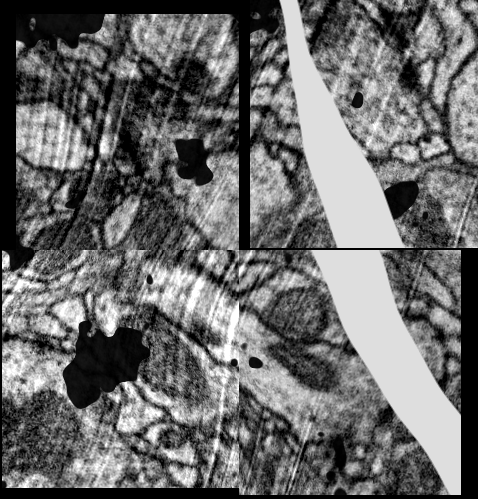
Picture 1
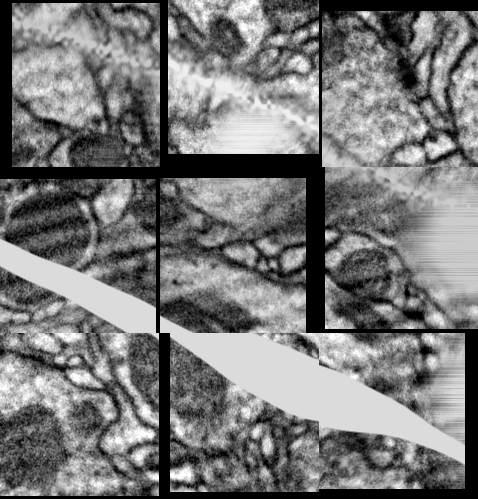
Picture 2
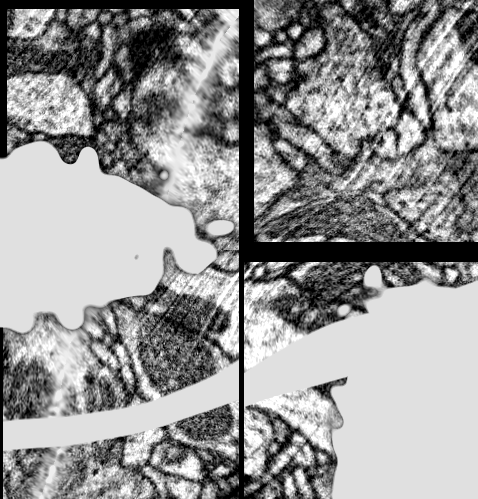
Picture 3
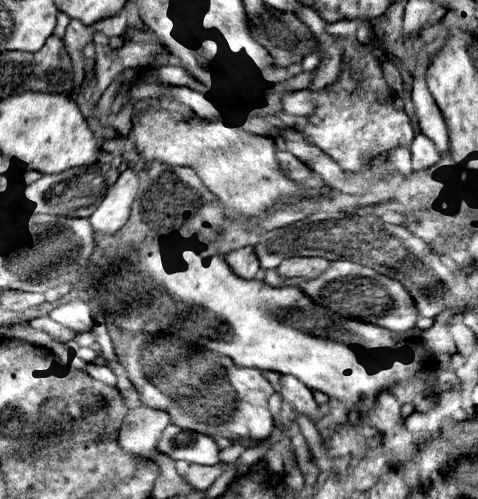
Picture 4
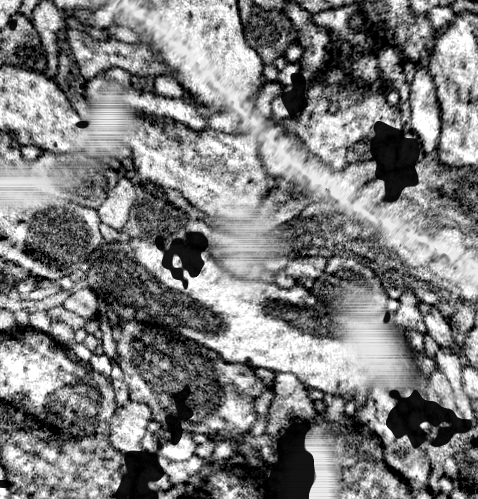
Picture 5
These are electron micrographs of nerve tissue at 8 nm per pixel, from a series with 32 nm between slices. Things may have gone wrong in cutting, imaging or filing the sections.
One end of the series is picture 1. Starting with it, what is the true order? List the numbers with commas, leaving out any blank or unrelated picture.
1, 2, 3, 4, 5

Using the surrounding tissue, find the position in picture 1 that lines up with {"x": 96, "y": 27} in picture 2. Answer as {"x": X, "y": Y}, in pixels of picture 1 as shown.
{"x": 49, "y": 60}

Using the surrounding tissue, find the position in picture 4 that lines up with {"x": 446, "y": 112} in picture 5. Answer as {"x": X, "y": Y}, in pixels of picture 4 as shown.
{"x": 451, "y": 120}

